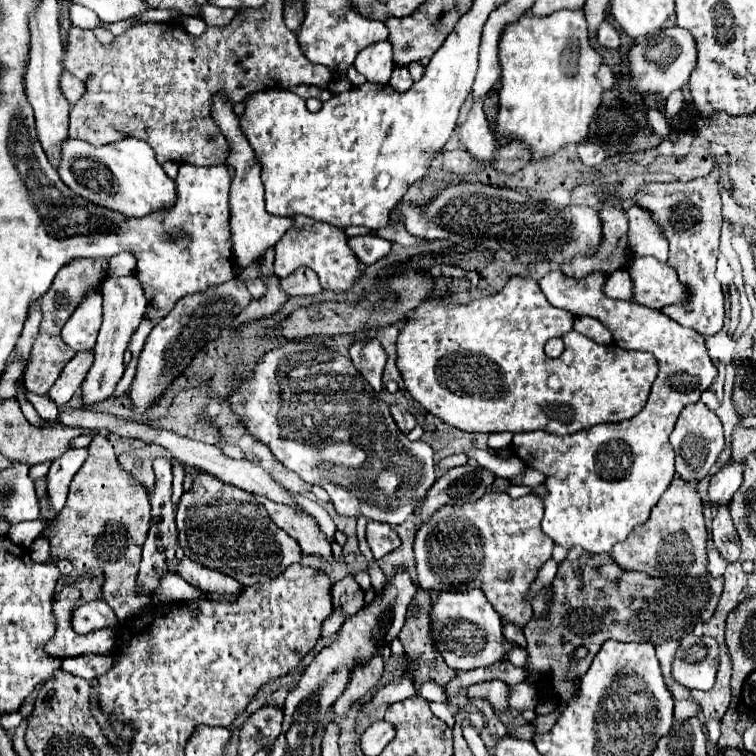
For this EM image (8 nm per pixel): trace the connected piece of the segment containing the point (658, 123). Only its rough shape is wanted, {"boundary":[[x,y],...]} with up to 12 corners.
{"boundary":[[648,110],[652,130],[668,140],[670,126],[662,112]]}

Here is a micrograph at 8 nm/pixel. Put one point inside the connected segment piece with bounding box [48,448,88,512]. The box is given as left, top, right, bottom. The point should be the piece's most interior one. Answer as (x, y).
(63, 468)

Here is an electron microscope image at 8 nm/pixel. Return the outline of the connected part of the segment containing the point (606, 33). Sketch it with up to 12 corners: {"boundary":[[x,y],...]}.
{"boundary":[[602,22],[598,44],[618,48],[620,36],[610,22]]}

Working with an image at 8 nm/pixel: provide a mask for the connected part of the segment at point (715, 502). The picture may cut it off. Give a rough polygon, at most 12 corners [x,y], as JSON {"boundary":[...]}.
{"boundary":[[738,464],[724,466],[710,478],[708,504],[728,506],[742,484]]}

